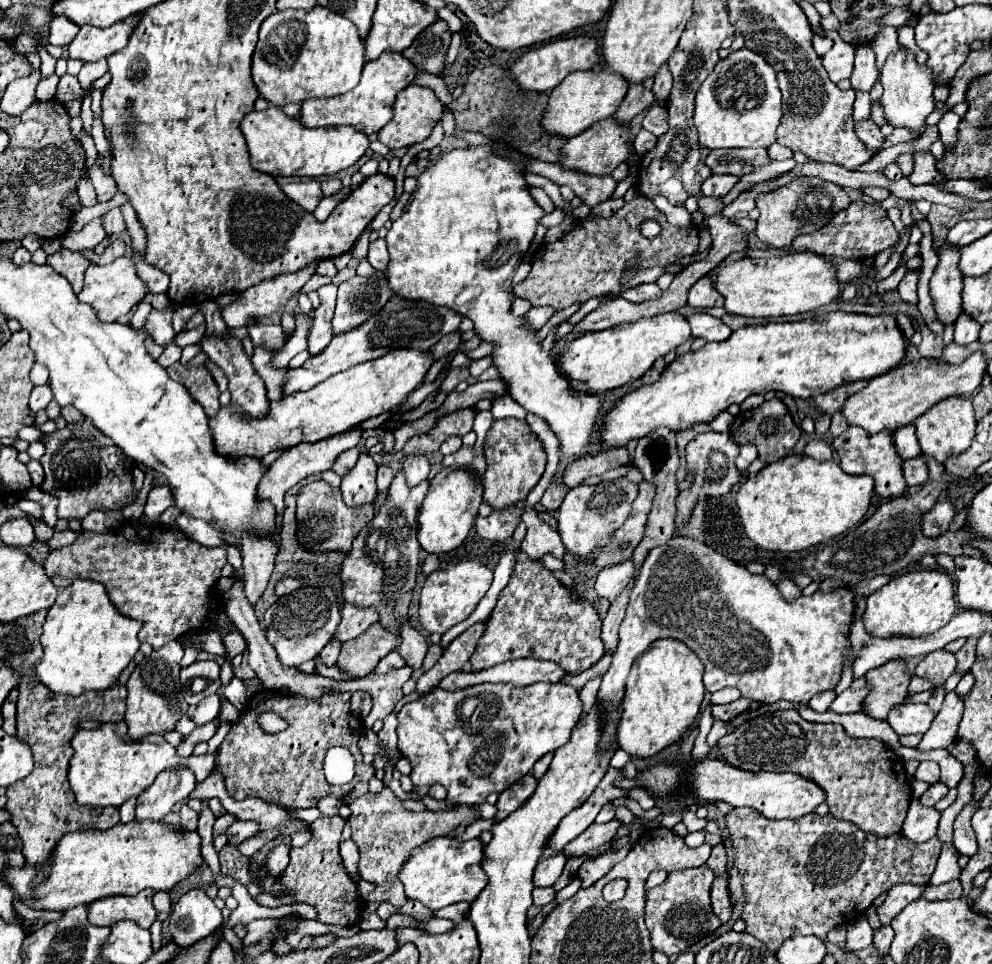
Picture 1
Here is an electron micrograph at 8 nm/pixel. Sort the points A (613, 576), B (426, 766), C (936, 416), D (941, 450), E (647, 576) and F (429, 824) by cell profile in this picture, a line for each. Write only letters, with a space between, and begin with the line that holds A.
A
B
C D
E
F

